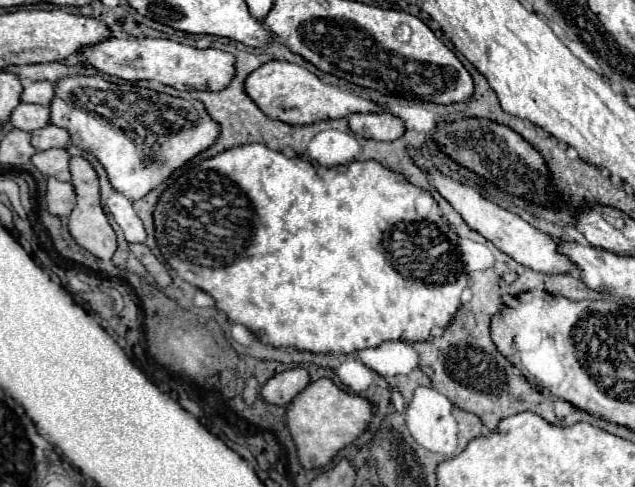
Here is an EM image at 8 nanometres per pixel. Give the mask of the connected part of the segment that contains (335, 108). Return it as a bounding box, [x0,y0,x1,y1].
[245,61,381,125]

